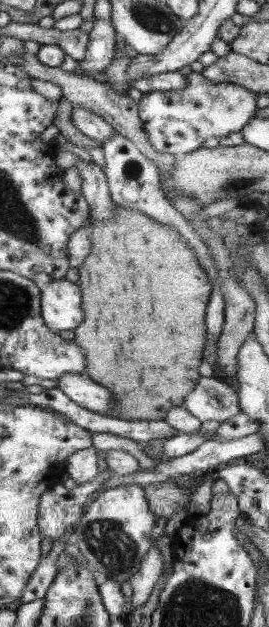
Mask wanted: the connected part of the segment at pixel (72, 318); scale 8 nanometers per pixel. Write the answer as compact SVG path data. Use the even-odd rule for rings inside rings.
M67 279L53 280L41 286L40 314L55 333L75 331L84 320L81 287Z

